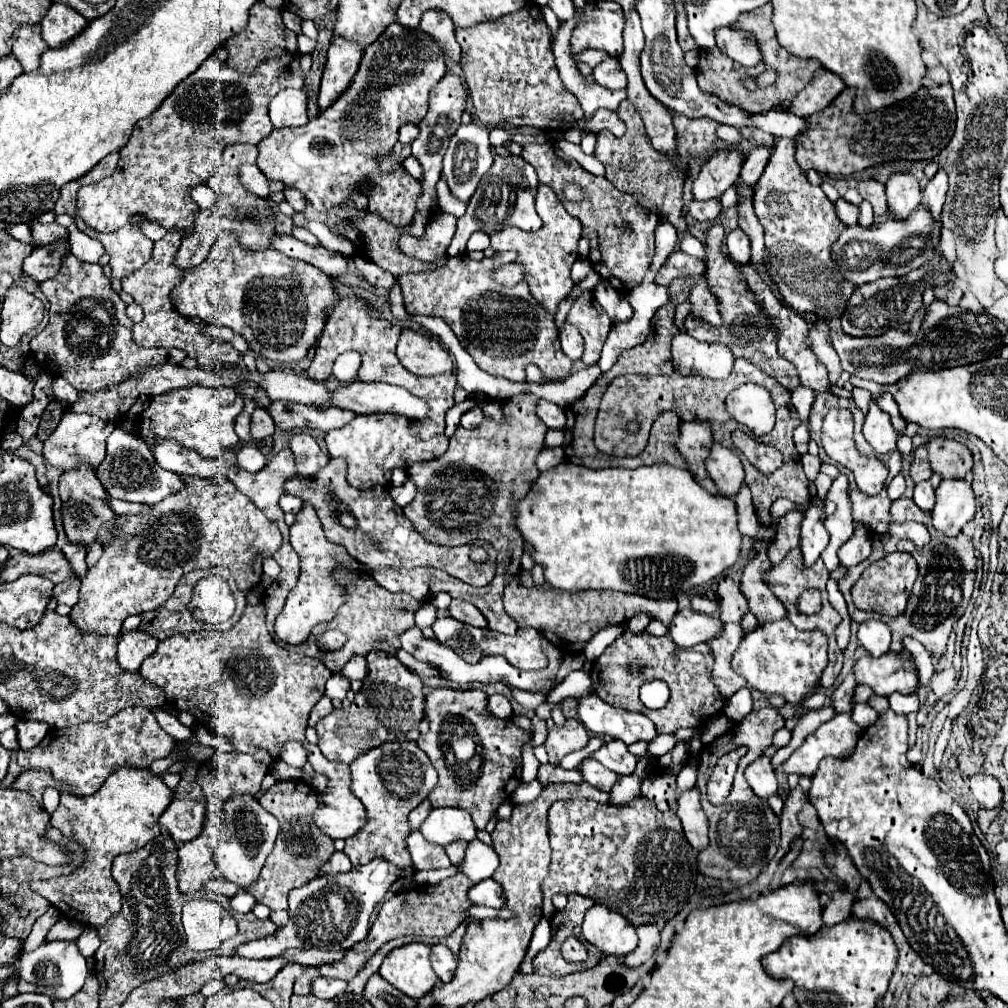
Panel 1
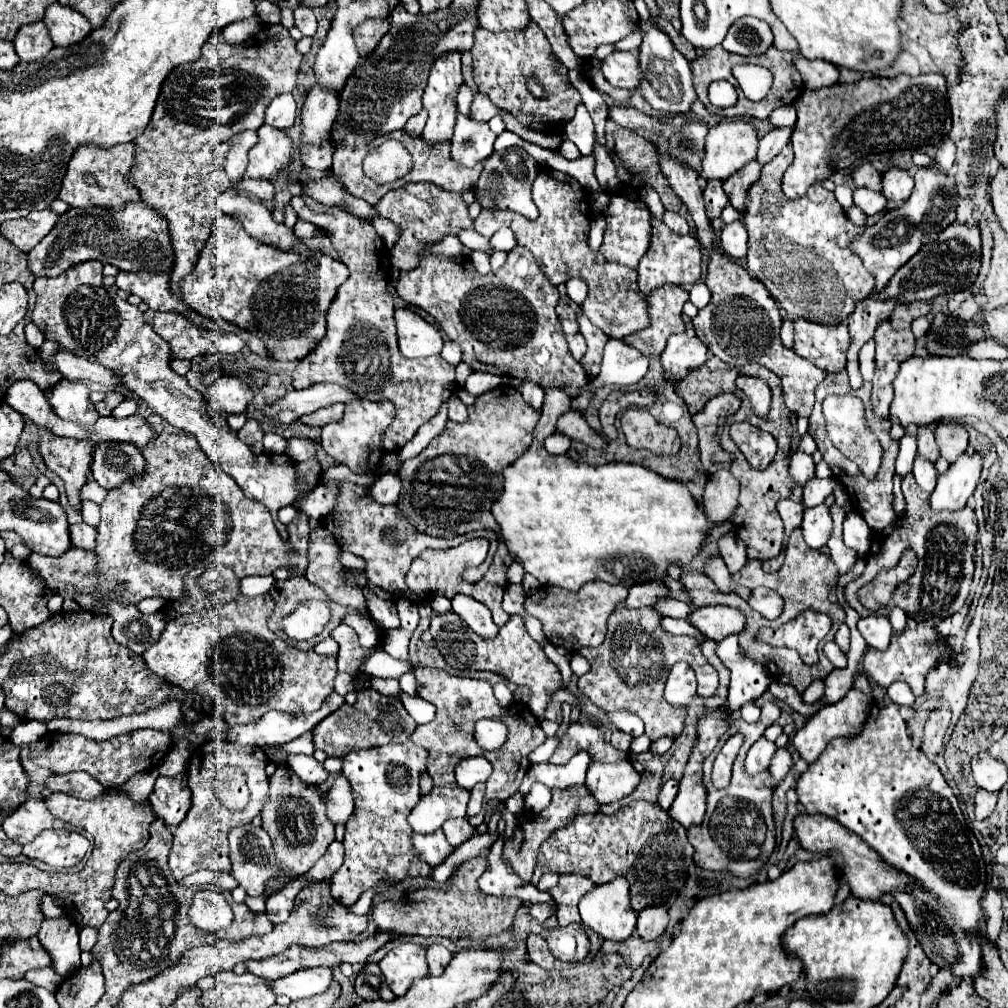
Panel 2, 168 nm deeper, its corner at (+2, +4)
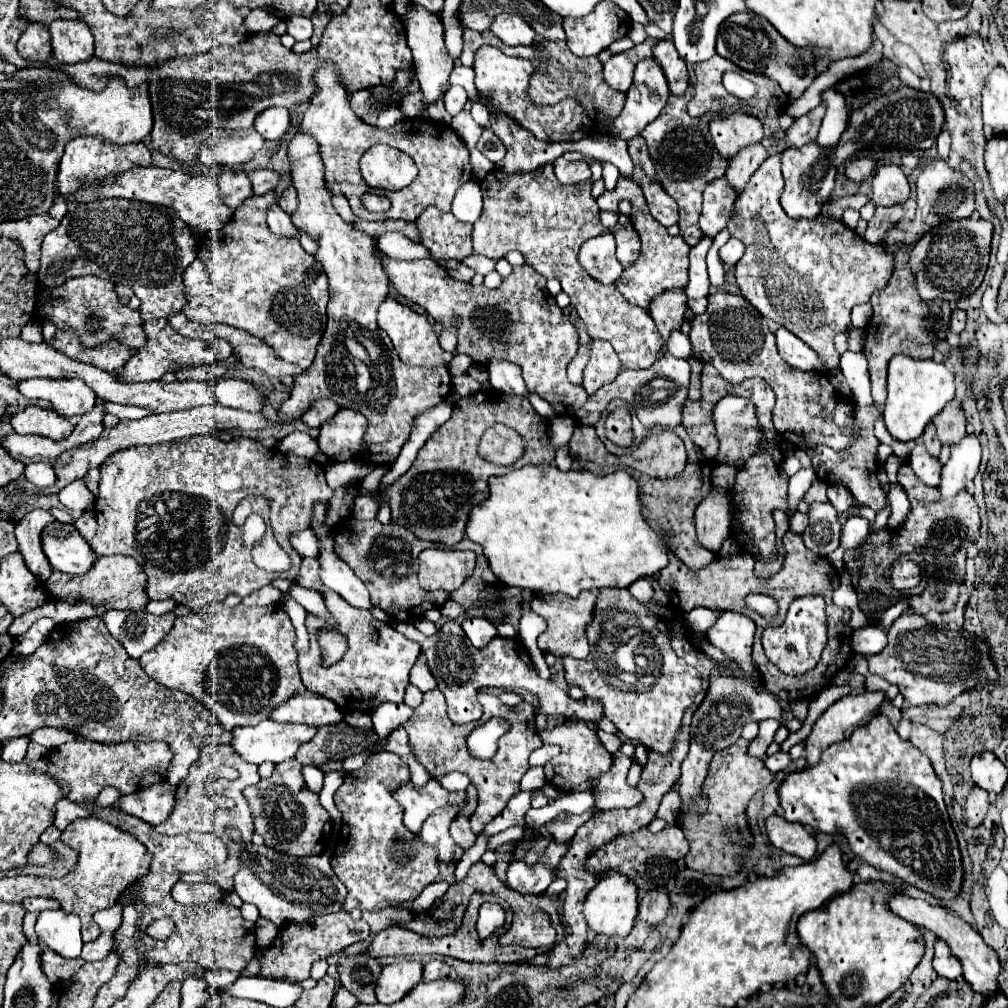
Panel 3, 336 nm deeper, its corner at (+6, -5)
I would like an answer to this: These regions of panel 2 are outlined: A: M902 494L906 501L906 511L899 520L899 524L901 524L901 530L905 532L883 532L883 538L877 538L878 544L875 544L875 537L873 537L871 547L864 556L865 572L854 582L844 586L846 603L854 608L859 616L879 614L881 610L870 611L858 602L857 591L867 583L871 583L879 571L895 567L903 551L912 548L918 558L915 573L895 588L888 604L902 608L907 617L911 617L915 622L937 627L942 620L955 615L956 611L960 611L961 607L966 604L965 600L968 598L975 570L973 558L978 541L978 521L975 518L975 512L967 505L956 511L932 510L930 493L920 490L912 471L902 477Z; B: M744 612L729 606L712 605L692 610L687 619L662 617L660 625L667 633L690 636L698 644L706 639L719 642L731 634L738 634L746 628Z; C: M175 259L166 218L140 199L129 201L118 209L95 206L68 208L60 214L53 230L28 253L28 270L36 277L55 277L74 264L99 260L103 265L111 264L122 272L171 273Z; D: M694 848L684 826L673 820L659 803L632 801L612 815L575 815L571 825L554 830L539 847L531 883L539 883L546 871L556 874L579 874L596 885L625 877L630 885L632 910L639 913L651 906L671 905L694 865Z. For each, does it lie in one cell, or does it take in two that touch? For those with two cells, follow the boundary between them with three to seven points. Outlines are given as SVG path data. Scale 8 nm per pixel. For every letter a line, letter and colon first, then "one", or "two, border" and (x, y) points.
A: one
B: two, border (687, 619), (696, 629), (706, 638)
C: one
D: one

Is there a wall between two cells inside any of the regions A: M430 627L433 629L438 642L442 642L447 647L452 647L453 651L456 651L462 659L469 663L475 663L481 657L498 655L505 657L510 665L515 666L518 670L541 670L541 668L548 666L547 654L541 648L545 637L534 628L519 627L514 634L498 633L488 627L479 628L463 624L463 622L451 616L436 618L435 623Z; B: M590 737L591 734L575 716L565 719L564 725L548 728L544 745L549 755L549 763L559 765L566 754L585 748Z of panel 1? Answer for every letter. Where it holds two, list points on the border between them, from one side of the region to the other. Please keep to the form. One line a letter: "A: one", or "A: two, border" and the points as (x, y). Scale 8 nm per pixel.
A: one
B: one

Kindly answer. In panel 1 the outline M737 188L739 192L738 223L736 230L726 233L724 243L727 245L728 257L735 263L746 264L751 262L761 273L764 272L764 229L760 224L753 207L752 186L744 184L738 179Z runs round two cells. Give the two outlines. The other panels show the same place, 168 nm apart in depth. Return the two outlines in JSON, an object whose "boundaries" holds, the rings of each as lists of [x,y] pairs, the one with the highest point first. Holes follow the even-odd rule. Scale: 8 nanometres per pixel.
{"boundaries":[[[[738,179],[737,188],[739,192],[738,202],[738,223],[739,228],[744,232],[750,241],[751,259],[750,262],[761,273],[764,272],[764,229],[760,224],[753,207],[753,192],[752,186],[744,184],[741,179]]],[[[738,227],[726,233],[724,243],[727,245],[728,257],[735,263],[746,264],[751,259],[750,241],[747,235]]]]}

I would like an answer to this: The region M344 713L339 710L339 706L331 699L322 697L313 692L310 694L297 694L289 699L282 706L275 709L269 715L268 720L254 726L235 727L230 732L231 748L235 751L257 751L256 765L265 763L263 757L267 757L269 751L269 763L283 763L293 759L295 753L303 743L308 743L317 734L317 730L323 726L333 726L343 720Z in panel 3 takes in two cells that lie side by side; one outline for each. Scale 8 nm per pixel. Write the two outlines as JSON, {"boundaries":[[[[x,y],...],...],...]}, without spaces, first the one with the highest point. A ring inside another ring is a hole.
{"boundaries":[[[[313,692],[297,694],[269,715],[268,721],[280,726],[306,726],[316,730],[343,720],[344,713],[331,699]]],[[[268,720],[254,726],[235,727],[230,732],[231,748],[235,751],[257,751],[256,765],[265,763],[269,751],[269,763],[283,763],[293,759],[303,743],[308,743],[317,730],[306,726],[280,726]]]]}

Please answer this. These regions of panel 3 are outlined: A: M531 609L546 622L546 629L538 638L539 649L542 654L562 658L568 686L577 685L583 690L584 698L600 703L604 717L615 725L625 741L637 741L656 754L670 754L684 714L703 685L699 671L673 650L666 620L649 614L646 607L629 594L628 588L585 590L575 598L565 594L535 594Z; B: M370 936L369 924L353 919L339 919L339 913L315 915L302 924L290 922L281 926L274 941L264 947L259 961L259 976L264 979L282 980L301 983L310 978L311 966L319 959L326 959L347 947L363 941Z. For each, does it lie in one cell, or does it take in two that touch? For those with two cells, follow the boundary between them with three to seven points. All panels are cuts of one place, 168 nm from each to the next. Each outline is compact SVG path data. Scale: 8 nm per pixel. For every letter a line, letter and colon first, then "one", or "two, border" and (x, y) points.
A: two, border (597, 591), (592, 618), (585, 630), (589, 652), (580, 659), (567, 655), (561, 657)
B: one

